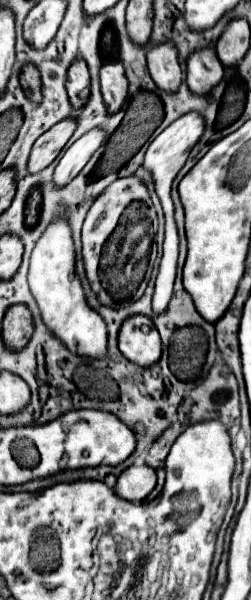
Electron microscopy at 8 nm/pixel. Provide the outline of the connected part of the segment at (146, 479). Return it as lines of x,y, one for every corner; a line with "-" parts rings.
132,465
128,467
120,477
114,487
114,491
128,501
142,501
152,489
156,487
156,471
148,465

